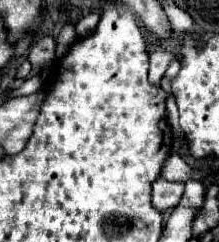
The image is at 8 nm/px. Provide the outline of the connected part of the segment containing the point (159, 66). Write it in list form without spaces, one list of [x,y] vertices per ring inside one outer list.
[[[152,48],[150,50],[150,82],[152,84],[160,84],[168,64],[174,59],[176,59],[174,54],[166,52],[162,48]]]

